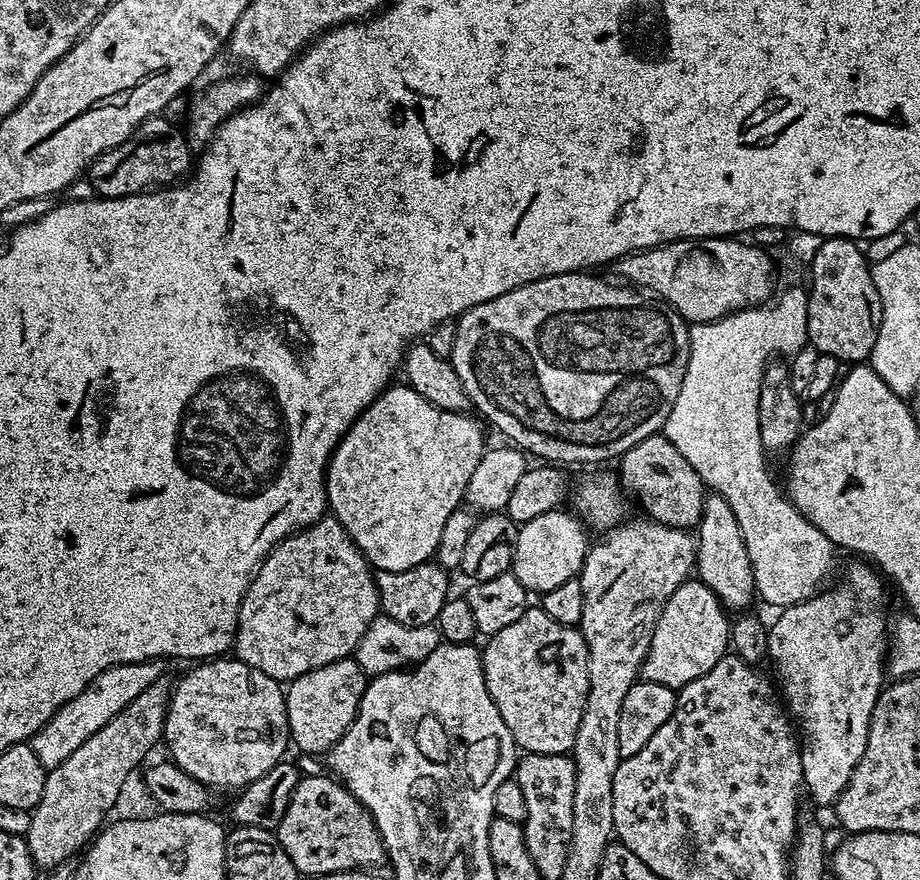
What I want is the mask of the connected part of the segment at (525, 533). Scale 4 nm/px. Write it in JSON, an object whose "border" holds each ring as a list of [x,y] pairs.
{"border":[[[564,511],[538,514],[538,518],[530,518],[530,522],[518,527],[518,542],[514,546],[510,571],[529,593],[543,594],[555,590],[562,586],[562,582],[577,579],[584,568],[590,547],[589,529],[579,516]]]}

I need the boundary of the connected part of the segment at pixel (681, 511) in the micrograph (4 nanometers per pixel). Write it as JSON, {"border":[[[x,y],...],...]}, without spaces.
{"border":[[[662,434],[642,438],[630,450],[626,450],[623,456],[619,457],[620,472],[618,479],[625,493],[636,495],[636,500],[645,508],[651,519],[668,524],[672,528],[683,528],[692,530],[700,523],[702,514],[702,502],[706,495],[706,489],[702,478],[674,450],[674,446]]]}

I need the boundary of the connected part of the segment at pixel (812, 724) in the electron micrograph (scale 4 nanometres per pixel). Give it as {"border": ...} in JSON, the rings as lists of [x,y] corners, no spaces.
{"border":[[[856,562],[860,564],[852,564],[848,568],[848,573],[844,576],[841,584],[836,584],[832,589],[821,590],[808,600],[802,601],[800,604],[792,604],[788,608],[783,609],[779,613],[780,616],[776,621],[771,621],[768,630],[768,654],[767,659],[772,660],[772,664],[776,667],[775,679],[778,681],[779,691],[782,693],[783,703],[786,705],[786,711],[794,721],[795,727],[798,729],[798,739],[800,742],[800,757],[802,758],[802,774],[804,775],[803,787],[812,795],[812,800],[816,804],[835,805],[836,800],[842,794],[842,790],[846,790],[846,786],[850,782],[850,774],[854,774],[854,766],[858,766],[858,762],[862,758],[862,754],[866,750],[866,738],[868,737],[868,727],[870,726],[870,718],[872,711],[876,705],[876,697],[880,695],[885,687],[886,679],[886,653],[888,651],[889,641],[886,639],[886,624],[884,628],[884,584],[879,572],[873,565],[867,562]]]}

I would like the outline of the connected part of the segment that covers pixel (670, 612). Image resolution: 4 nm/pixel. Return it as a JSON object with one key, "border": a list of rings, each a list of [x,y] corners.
{"border":[[[699,578],[684,581],[666,602],[650,642],[640,676],[673,690],[685,688],[694,678],[702,678],[730,648],[730,616],[720,599]]]}

